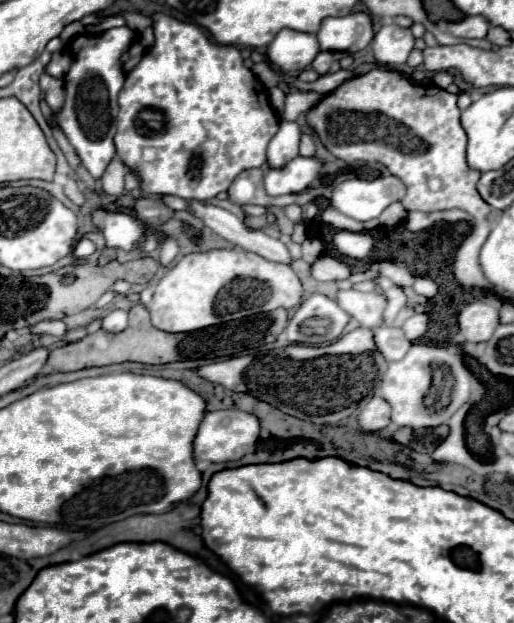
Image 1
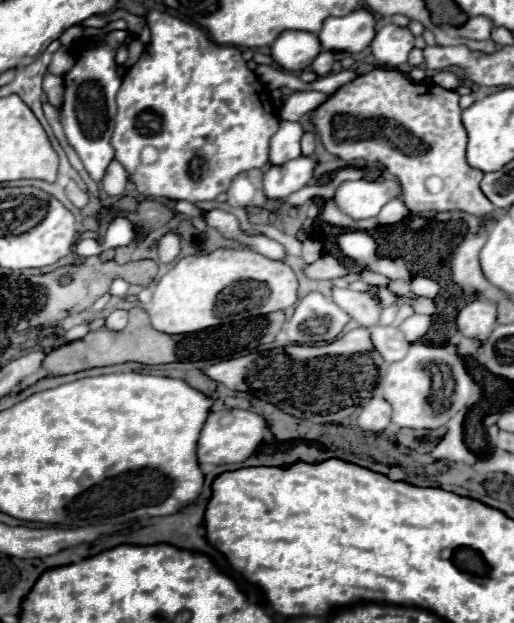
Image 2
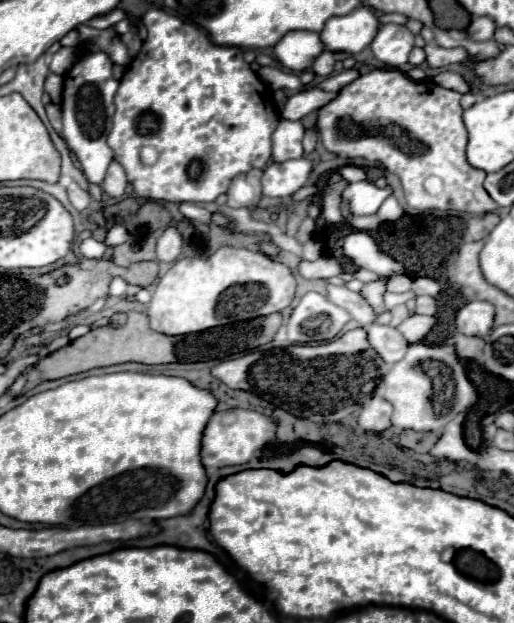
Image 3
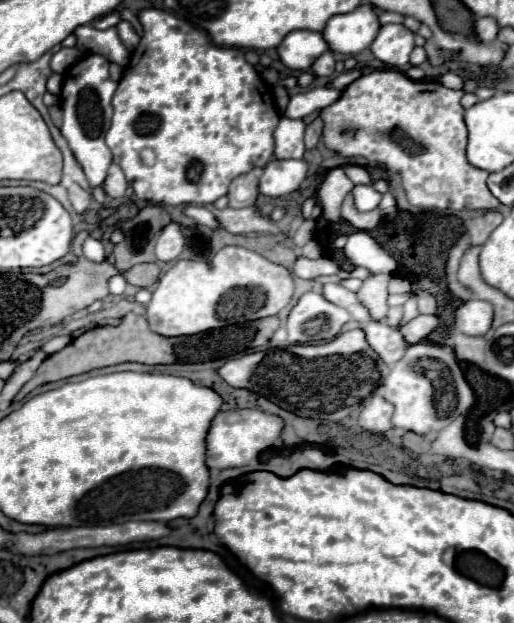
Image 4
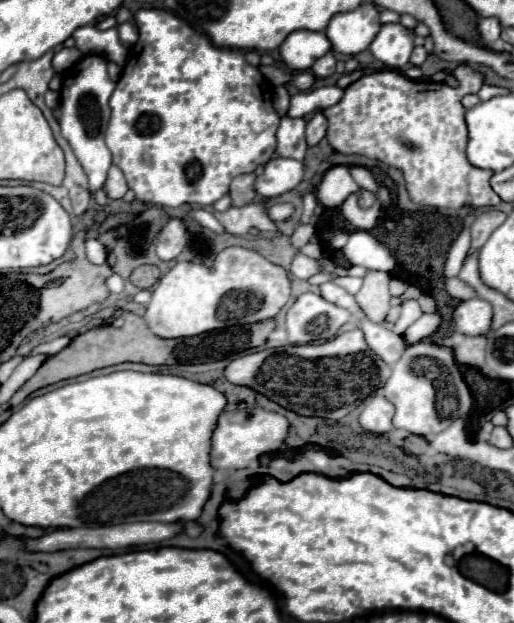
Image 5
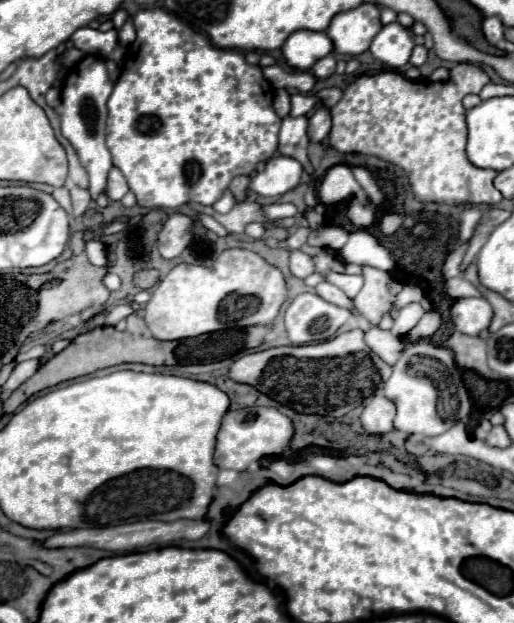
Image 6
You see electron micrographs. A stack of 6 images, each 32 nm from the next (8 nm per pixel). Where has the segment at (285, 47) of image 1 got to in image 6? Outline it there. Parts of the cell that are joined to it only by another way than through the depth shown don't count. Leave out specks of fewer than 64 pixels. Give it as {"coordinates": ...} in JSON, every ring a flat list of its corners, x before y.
{"coordinates":[[298,30,284,42,282,52,294,70,310,70,316,60,332,52,332,40,326,32]]}

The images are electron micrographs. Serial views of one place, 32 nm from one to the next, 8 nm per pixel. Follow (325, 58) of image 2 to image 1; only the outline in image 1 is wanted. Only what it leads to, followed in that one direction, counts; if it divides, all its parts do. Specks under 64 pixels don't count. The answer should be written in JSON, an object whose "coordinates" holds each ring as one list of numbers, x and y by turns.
{"coordinates":[[320,52,310,66,312,66,312,70,316,70,316,72,322,76,322,74,328,74,332,60,334,60,334,58,332,58,332,52]]}

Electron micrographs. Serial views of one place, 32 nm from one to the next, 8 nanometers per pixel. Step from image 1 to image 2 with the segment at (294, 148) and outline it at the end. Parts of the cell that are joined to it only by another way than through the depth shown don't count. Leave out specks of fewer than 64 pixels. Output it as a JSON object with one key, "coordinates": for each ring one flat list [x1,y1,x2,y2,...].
{"coordinates":[[282,120,278,132,270,140,270,162,272,164,284,164,292,158,300,158,300,140,302,140,302,126,300,122,288,122]]}

